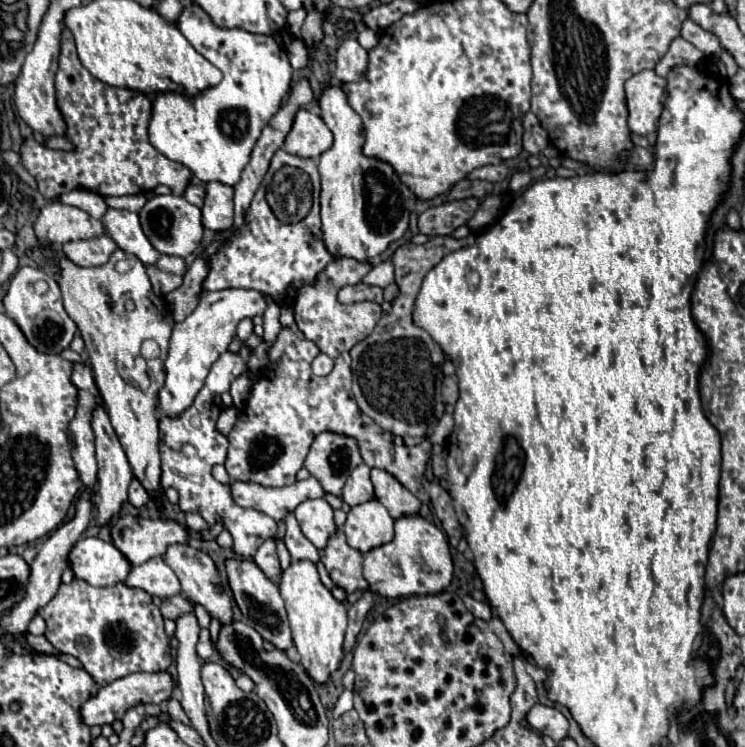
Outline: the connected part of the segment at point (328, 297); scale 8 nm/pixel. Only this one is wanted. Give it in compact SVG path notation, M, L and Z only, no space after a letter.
M333 260L319 274L319 280L311 288L303 288L303 292L299 292L295 298L295 322L299 330L331 358L337 358L341 352L351 350L357 342L365 340L373 332L377 318L383 312L375 302L353 302L349 306L339 304L337 292L347 284L357 284L357 260Z

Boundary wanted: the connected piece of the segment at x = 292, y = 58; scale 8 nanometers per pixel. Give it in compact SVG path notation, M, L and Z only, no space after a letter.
M293 38L293 40L291 40L291 44L287 46L287 54L289 54L289 62L291 62L291 66L293 66L295 70L305 68L305 66L307 66L307 62L309 62L307 48L305 48L305 46L303 46L303 42L301 42L301 40L297 40L297 38Z

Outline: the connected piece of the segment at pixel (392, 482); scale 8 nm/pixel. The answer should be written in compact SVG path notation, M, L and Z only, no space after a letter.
M373 468L371 482L375 486L375 498L389 510L393 520L419 514L421 502L411 492L407 492L407 488L403 488L391 474Z

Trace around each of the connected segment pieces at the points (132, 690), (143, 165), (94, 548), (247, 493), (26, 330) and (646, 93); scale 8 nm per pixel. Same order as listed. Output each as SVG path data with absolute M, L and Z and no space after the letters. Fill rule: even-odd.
M137 672L137 674L131 674L131 676L125 676L125 678L119 678L107 686L101 686L97 690L97 694L93 694L87 702L83 702L79 706L79 712L81 712L81 718L87 726L105 726L105 724L111 724L113 720L119 720L129 708L133 706L139 706L139 704L161 704L165 700L171 698L175 686L173 686L173 680L167 672L157 672L157 674L147 674L147 672Z
M67 28L63 30L63 36L61 36L61 56L59 56L59 70L55 76L55 90L57 90L57 106L67 124L65 136L75 146L75 150L45 148L35 140L25 140L21 146L21 162L27 168L27 172L37 180L39 192L47 200L53 200L59 194L65 194L77 188L85 188L99 196L125 196L125 194L145 194L145 192L151 192L155 186L165 184L171 188L175 196L181 196L185 192L191 180L191 170L179 162L165 158L149 142L147 128L153 116L153 100L141 92L121 90L91 76L91 72L87 72L87 68L81 64L77 56L75 40Z
M79 538L67 556L75 578L91 586L111 586L123 582L131 564L111 544L99 538Z
M313 476L301 482L297 480L295 484L283 488L265 488L261 484L251 484L251 482L233 482L231 494L235 504L259 510L271 516L275 522L283 522L285 516L289 512L295 512L295 508L301 502L325 496L321 484Z
M29 266L19 268L17 274L13 276L11 284L9 284L9 290L7 290L5 298L3 298L3 304L5 304L5 314L21 328L21 332L27 338L27 342L37 352L61 354L73 342L77 326L75 326L75 322L69 318L69 314L63 308L63 296L61 296L59 284L51 276L47 276L45 272L41 272L37 268L29 268ZM37 280L45 280L47 282L49 290L45 294L37 294L35 292L33 284Z
M643 70L625 84L629 106L629 128L633 134L647 136L657 132L657 122L667 96L667 80L655 70Z

